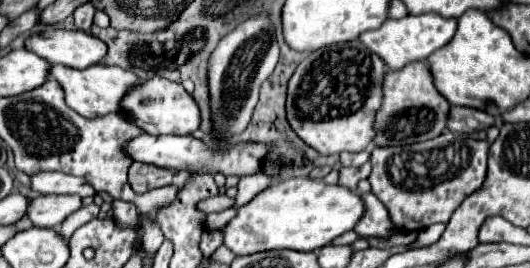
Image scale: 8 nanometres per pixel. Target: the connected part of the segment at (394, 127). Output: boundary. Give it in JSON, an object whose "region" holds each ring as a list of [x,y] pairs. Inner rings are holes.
{"region":[[[411,62],[411,66],[405,66],[403,70],[389,70],[383,82],[383,106],[379,108],[375,122],[375,144],[403,146],[437,138],[447,128],[449,108],[451,104],[445,96],[439,94],[431,80],[431,70],[427,62]]]}

